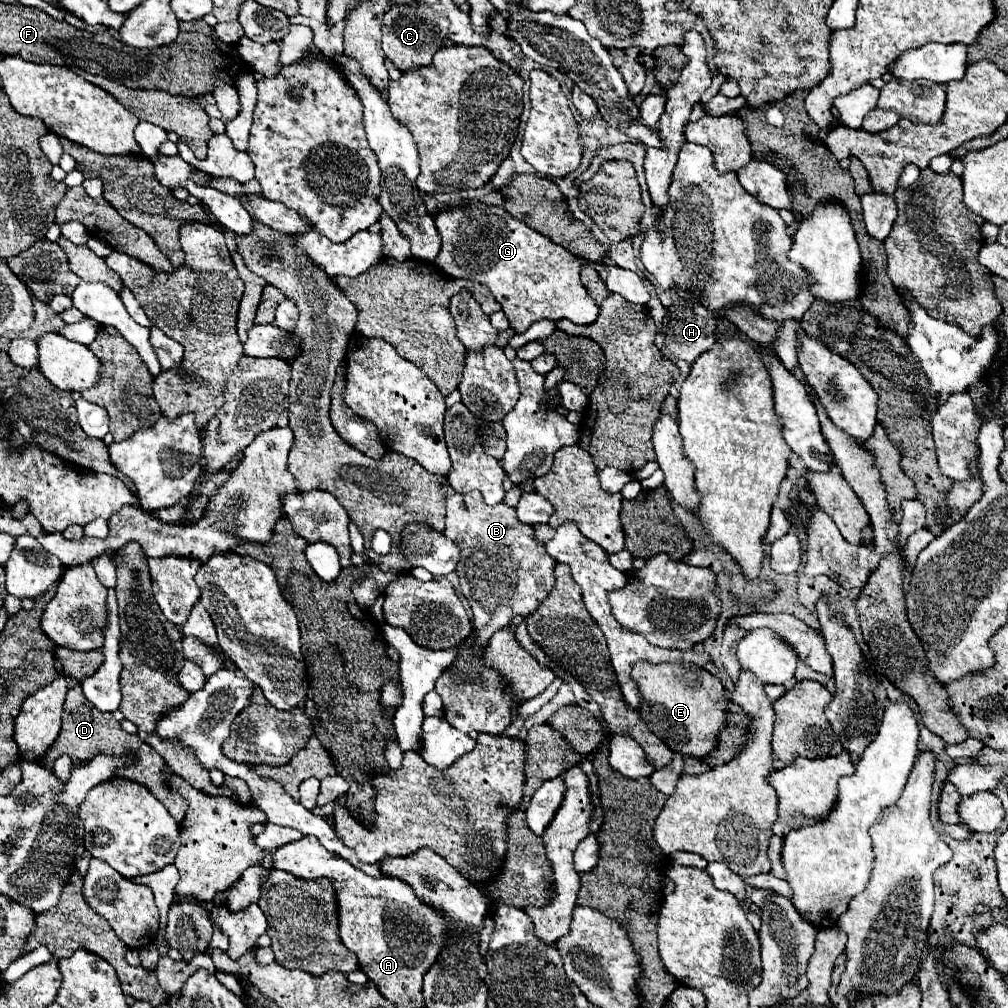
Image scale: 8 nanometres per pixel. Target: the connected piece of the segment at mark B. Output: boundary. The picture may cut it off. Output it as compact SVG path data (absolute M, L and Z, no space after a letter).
M445 480L445 492L447 492L447 514L445 514L445 536L451 538L459 550L461 550L461 562L457 566L461 592L469 600L473 610L473 630L477 636L479 646L485 646L489 638L511 624L511 618L515 614L529 616L537 610L537 606L549 596L551 588L555 586L555 558L551 558L545 552L545 544L535 538L533 526L527 526L517 520L515 508L507 504L487 506L483 502L483 496L479 492L467 492L467 494L455 494L451 486Z

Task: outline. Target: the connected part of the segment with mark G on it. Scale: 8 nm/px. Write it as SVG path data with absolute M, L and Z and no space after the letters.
M467 202L467 206L441 210L435 216L435 226L441 234L441 252L435 258L437 268L451 278L465 278L489 286L491 294L501 304L509 320L509 328L513 328L517 334L525 332L533 322L539 320L557 322L565 318L581 326L595 322L599 314L599 306L587 294L579 276L583 260L569 254L563 246L547 240L543 234L537 234L533 228L525 226L523 222L515 220L505 208L489 206L483 202Z

